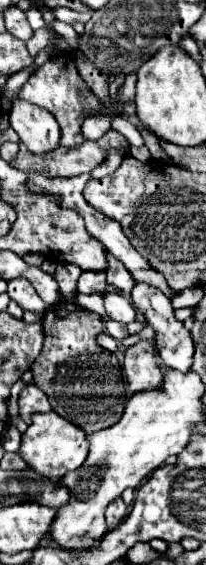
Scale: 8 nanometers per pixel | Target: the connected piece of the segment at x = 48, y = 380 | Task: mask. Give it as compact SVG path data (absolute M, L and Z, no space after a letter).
M61 300L47 308L43 330L43 352L31 366L31 372L33 382L47 394L53 410L83 428L87 434L117 424L127 404L125 380L117 356L95 342L97 334L103 332L101 316L73 302Z

